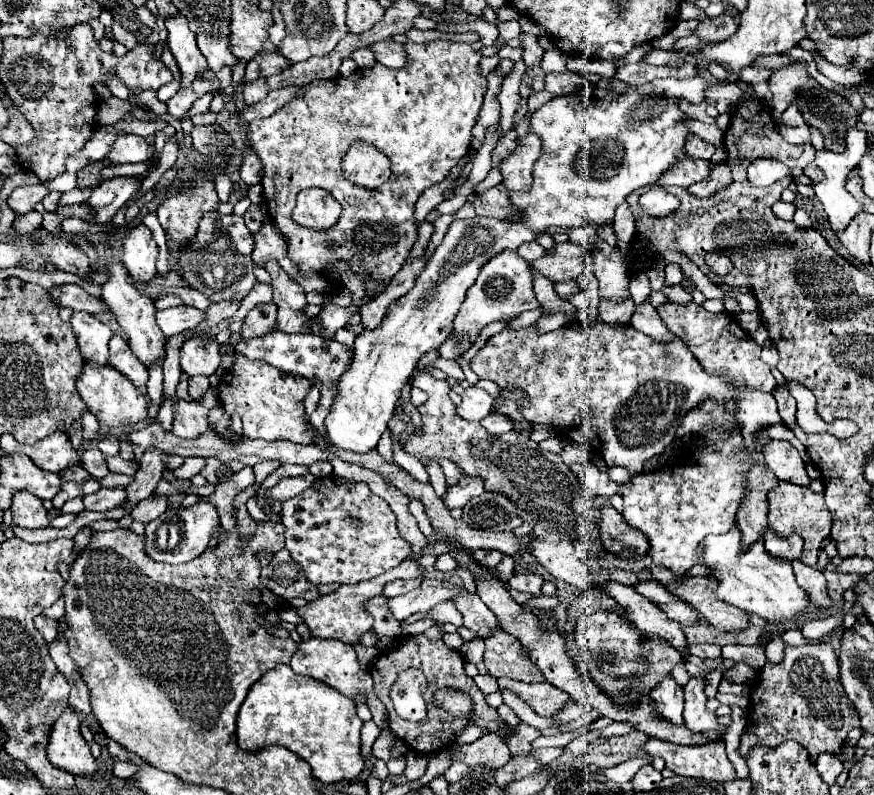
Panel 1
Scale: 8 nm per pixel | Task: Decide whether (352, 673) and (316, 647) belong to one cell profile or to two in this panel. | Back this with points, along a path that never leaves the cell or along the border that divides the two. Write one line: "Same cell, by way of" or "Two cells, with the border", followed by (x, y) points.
Same cell, by way of (334, 664)

